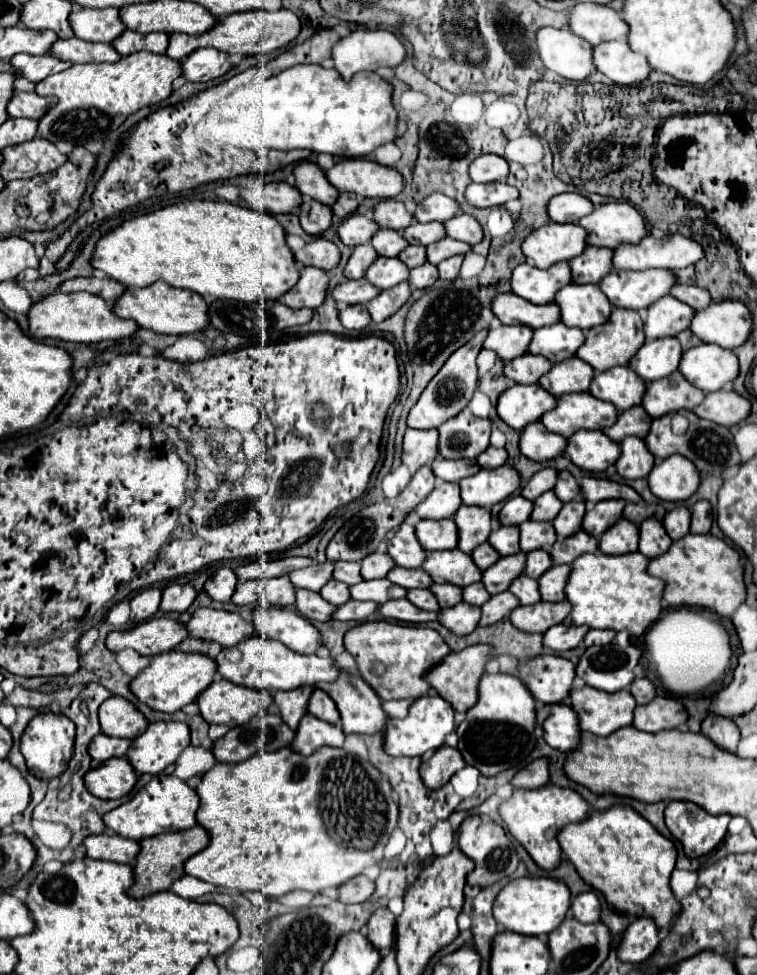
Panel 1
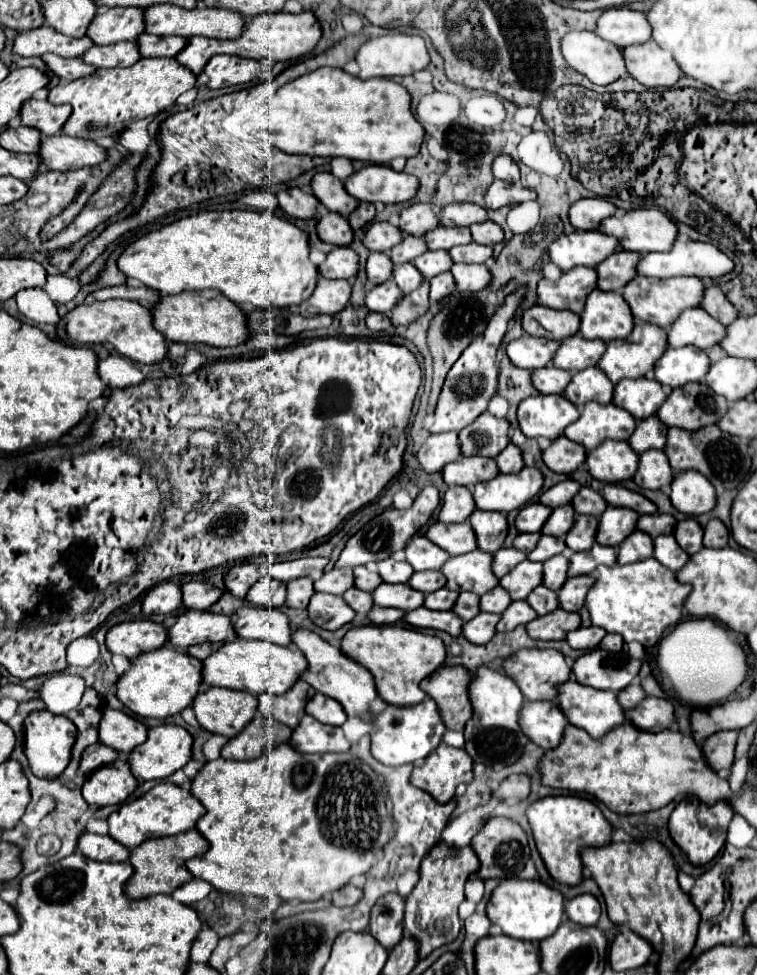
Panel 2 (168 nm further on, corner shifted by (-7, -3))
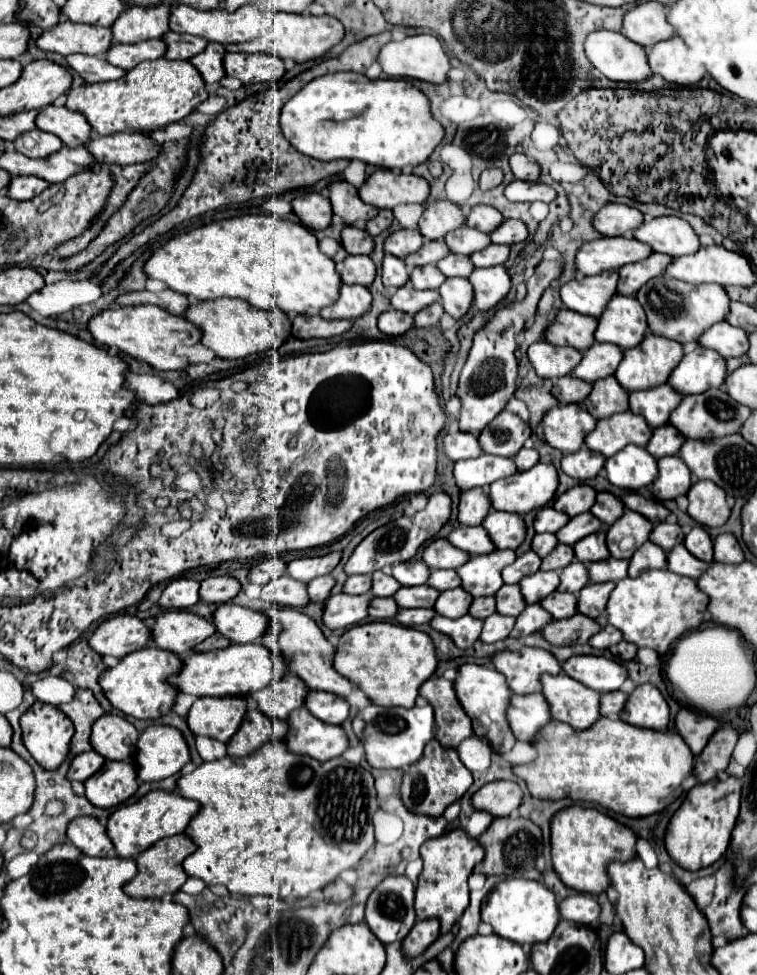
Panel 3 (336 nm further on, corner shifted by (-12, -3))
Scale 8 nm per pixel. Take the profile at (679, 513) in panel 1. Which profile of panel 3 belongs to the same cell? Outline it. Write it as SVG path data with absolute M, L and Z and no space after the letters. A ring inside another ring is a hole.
M693 527L689 531L689 535L685 537L685 547L697 559L707 561L707 563L713 561L713 541L711 541L709 533L703 527Z

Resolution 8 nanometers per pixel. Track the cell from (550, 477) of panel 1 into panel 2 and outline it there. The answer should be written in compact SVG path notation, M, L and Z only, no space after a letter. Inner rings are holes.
M566 479L556 483L554 487L550 487L548 491L544 491L540 495L540 503L546 507L556 507L556 505L564 505L572 501L572 495L576 495L576 489L580 489L580 483L574 479Z

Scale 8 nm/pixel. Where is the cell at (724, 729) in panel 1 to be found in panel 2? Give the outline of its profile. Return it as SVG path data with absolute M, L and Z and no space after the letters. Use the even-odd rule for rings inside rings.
M718 731L704 741L702 751L714 771L724 773L730 769L734 761L736 739L738 739L738 731Z

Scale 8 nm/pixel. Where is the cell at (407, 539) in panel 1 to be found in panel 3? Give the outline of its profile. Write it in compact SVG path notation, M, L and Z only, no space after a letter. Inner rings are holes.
M447 539L431 541L423 551L423 563L433 569L457 569L469 561L469 553L453 547Z

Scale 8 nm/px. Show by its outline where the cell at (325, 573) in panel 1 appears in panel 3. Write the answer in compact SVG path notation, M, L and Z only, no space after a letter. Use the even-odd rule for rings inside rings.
M353 575L345 583L345 593L349 593L349 595L363 595L363 593L367 593L371 589L371 585L373 585L371 575Z

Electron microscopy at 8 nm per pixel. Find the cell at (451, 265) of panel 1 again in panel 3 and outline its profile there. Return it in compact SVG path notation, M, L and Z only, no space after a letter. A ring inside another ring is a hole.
M503 265L487 267L487 269L475 269L469 277L473 289L475 289L475 305L481 311L493 309L501 299L507 297L511 289L509 273Z

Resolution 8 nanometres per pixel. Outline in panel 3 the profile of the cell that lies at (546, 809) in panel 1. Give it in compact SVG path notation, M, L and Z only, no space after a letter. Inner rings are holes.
M567 807L561 809L551 823L551 853L553 853L553 867L559 873L561 881L579 891L589 895L599 895L607 891L609 875L607 865L611 861L629 861L637 857L637 835L621 825L619 821L611 819L609 815L599 813L597 809L585 809L585 807Z

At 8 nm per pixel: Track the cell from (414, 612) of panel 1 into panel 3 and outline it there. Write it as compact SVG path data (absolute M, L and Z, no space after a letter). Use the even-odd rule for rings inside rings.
M437 615L429 625L433 629L449 635L459 649L473 647L473 643L479 639L481 629L483 629L483 621L479 621L471 615L463 615L459 619L447 619L447 617Z

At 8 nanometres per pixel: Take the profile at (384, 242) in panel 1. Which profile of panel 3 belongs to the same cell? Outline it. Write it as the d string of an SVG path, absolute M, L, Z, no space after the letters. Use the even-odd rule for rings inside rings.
M439 239L439 241L425 241L423 247L417 253L405 257L405 263L407 265L429 265L429 263L441 261L449 253L451 251L449 251L449 247L445 245L443 239Z

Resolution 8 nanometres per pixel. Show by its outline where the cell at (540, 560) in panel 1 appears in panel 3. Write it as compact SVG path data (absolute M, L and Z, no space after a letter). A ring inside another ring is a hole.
M573 561L573 565L565 567L565 571L559 571L559 577L561 577L559 591L567 591L567 593L575 593L575 595L589 583L589 571L579 561Z

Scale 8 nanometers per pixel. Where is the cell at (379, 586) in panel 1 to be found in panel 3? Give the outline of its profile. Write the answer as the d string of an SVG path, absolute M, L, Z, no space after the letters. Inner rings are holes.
M421 585L421 587L403 587L401 591L397 591L395 601L401 609L413 609L413 607L425 607L425 609L433 609L437 597L441 593L429 585Z

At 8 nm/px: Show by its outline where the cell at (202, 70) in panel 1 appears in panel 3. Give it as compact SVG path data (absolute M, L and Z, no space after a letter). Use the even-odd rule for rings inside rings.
M227 53L223 65L227 75L239 79L243 85L277 81L287 73L279 57L265 53Z

